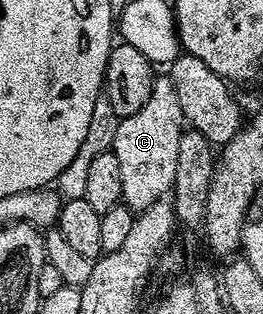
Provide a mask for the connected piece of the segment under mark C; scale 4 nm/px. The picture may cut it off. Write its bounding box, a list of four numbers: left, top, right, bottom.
[112,76,184,214]

